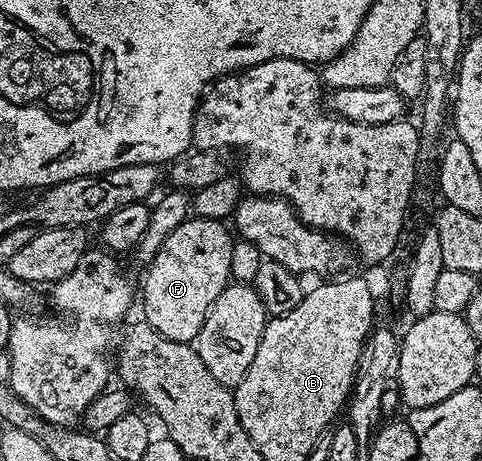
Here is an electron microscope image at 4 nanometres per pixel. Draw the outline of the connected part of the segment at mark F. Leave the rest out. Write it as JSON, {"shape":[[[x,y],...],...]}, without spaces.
{"shape":[[[193,217],[184,221],[179,227],[175,227],[175,231],[171,231],[171,235],[167,235],[163,247],[159,247],[153,260],[148,262],[146,269],[149,270],[145,273],[144,320],[152,329],[159,331],[159,335],[176,341],[196,342],[199,331],[203,327],[203,319],[207,319],[207,311],[211,307],[211,303],[215,303],[217,296],[231,281],[229,275],[231,247],[235,237],[230,230],[229,234],[224,229],[225,227],[222,222],[202,217]]]}

